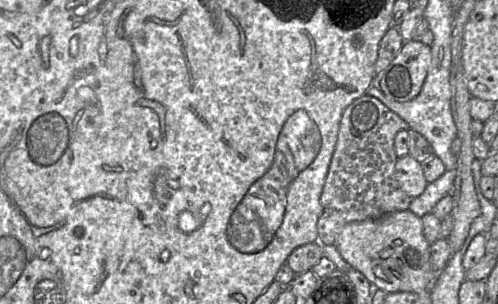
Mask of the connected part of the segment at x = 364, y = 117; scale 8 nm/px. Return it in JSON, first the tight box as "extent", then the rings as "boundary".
{"extent":[317,95,412,245],"boundary":[[[370,95],[355,99],[340,120],[338,139],[323,190],[322,212],[317,222],[318,242],[335,245],[343,227],[355,221],[378,219],[386,214],[404,211],[412,201],[395,179],[398,159],[394,139],[400,130],[410,129],[407,122]]]}

